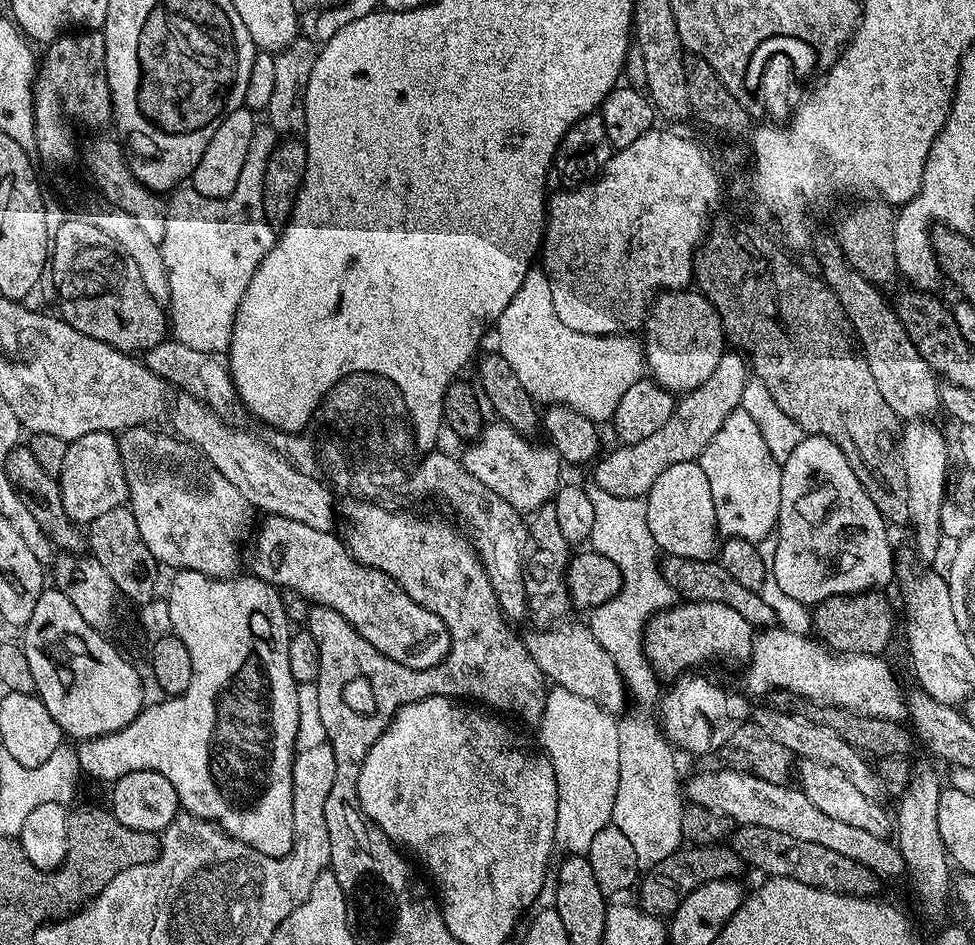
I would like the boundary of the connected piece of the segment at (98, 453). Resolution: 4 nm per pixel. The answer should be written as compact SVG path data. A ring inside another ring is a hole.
M95 432L68 441L58 483L64 512L77 526L87 526L101 514L110 514L110 510L125 507L128 504L128 478L124 473L117 437L110 432Z

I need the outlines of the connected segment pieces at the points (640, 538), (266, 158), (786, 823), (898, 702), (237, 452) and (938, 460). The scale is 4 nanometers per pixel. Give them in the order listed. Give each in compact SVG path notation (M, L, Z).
M595 486L588 488L590 502L594 502L594 530L591 551L602 554L618 566L622 574L622 590L602 606L587 613L588 628L602 642L606 654L614 658L620 676L634 701L637 696L648 696L648 669L650 662L644 653L644 628L648 619L648 568L658 564L658 549L650 527L647 526L647 506L643 499L618 498Z
M266 122L257 123L247 150L246 162L242 165L242 174L232 194L220 200L211 200L191 186L181 186L171 193L172 201L167 201L168 221L159 245L162 262L166 264L166 278L170 278L170 298L166 305L170 313L170 336L182 342L182 346L191 346L193 350L203 352L227 353L242 294L246 294L246 286L250 286L254 270L258 270L262 258L266 258L278 239L272 225L266 222L266 214L262 210L262 178L266 178L266 162L270 162L270 154L277 143L276 131Z
M725 766L721 772L700 772L689 780L687 777L682 792L688 804L706 806L706 810L714 810L714 814L729 816L737 825L766 826L770 830L782 830L782 834L794 834L794 838L802 838L802 842L818 842L818 846L826 846L835 850L837 854L846 854L846 858L854 858L854 862L862 862L862 866L871 868L882 878L905 875L904 858L899 847L891 839L869 834L868 831L861 830L858 826L849 826L846 822L838 822L838 818L830 818L830 814L818 810L818 806L814 806L814 802L810 802L810 798L806 798L806 794L801 792L799 787L766 782L762 778L750 775L749 772L738 772L731 766Z
M781 626L763 629L755 637L748 673L744 676L745 686L753 693L748 692L753 697L767 697L771 693L785 691L803 696L805 700L814 700L817 704L848 708L863 716L907 721L908 700L883 655L833 652L823 643L810 639L807 635L787 632Z
M180 394L177 397L175 435L192 445L201 456L207 458L222 474L222 478L234 482L234 486L242 490L242 494L253 509L260 511L261 508L261 513L269 516L281 516L290 518L294 522L302 522L306 526L314 526L314 530L326 532L333 527L331 496L333 493L327 484L306 474L298 474L298 470L294 470L294 466L290 466L273 448L268 447L263 439L255 440L250 434L251 431L234 428L227 424L225 420L215 416L200 400L195 400L187 394Z
M928 418L910 420L903 425L900 434L900 461L906 470L906 482L910 490L910 527L914 551L921 561L932 562L942 543L943 530L939 515L946 503L944 482L948 476L948 440L940 428Z

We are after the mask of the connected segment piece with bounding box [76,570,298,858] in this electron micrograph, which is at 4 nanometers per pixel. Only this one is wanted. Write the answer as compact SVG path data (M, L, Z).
M180 570L172 580L172 589L166 593L170 610L171 631L180 639L182 646L190 653L190 662L194 666L194 674L190 674L190 686L186 686L183 696L161 699L161 704L149 703L140 709L140 713L122 730L99 736L93 740L85 740L76 748L81 773L85 777L93 776L96 780L114 782L134 770L154 770L162 774L174 786L174 794L178 794L181 809L200 820L209 820L216 824L230 838L238 842L246 842L254 850L271 858L286 856L292 849L294 838L294 802L292 801L292 764L296 760L298 734L298 694L294 674L290 674L290 621L284 613L284 601L281 593L267 584L265 580L251 574L237 574L231 578L207 576L194 570Z

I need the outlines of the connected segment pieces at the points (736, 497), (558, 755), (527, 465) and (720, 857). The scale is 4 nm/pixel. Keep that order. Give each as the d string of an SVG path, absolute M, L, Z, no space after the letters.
M736 408L722 422L722 430L710 438L698 463L710 482L721 537L759 542L775 533L782 502L782 464L770 452L758 426L744 408Z
M551 685L548 689L546 706L538 725L541 749L554 767L555 784L558 788L558 814L555 818L555 847L564 854L583 855L587 853L595 834L611 823L614 808L614 798L618 792L619 751L618 742L619 721L604 708L598 707L589 699L573 694L565 687Z
M501 420L489 423L479 438L471 443L462 463L468 473L478 478L484 486L490 487L494 494L514 506L521 514L530 514L549 501L559 488L562 477L560 456L553 451L551 445L542 444L537 447L527 437L514 430Z
M681 846L674 854L655 861L649 868L652 869L649 872L647 869L638 880L638 907L651 916L668 918L674 910L678 910L678 906L682 906L686 894L694 894L698 886L739 877L739 872L745 871L746 866L731 846Z

